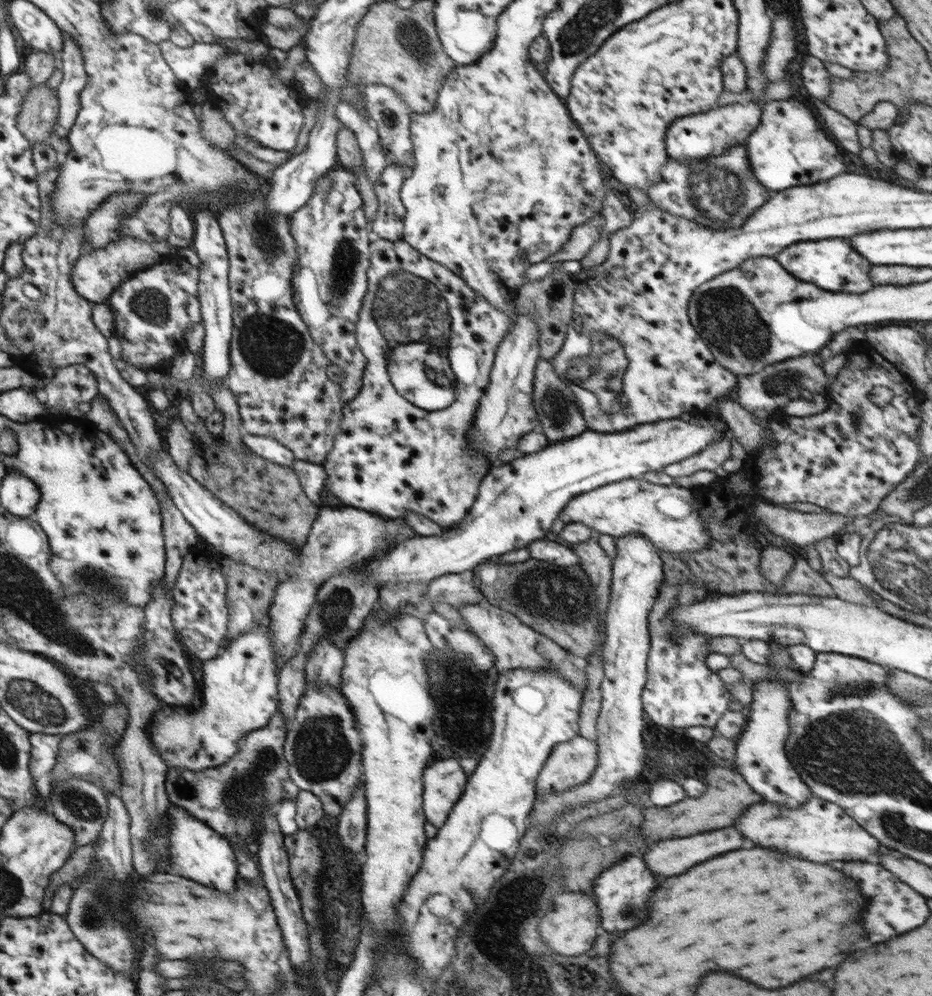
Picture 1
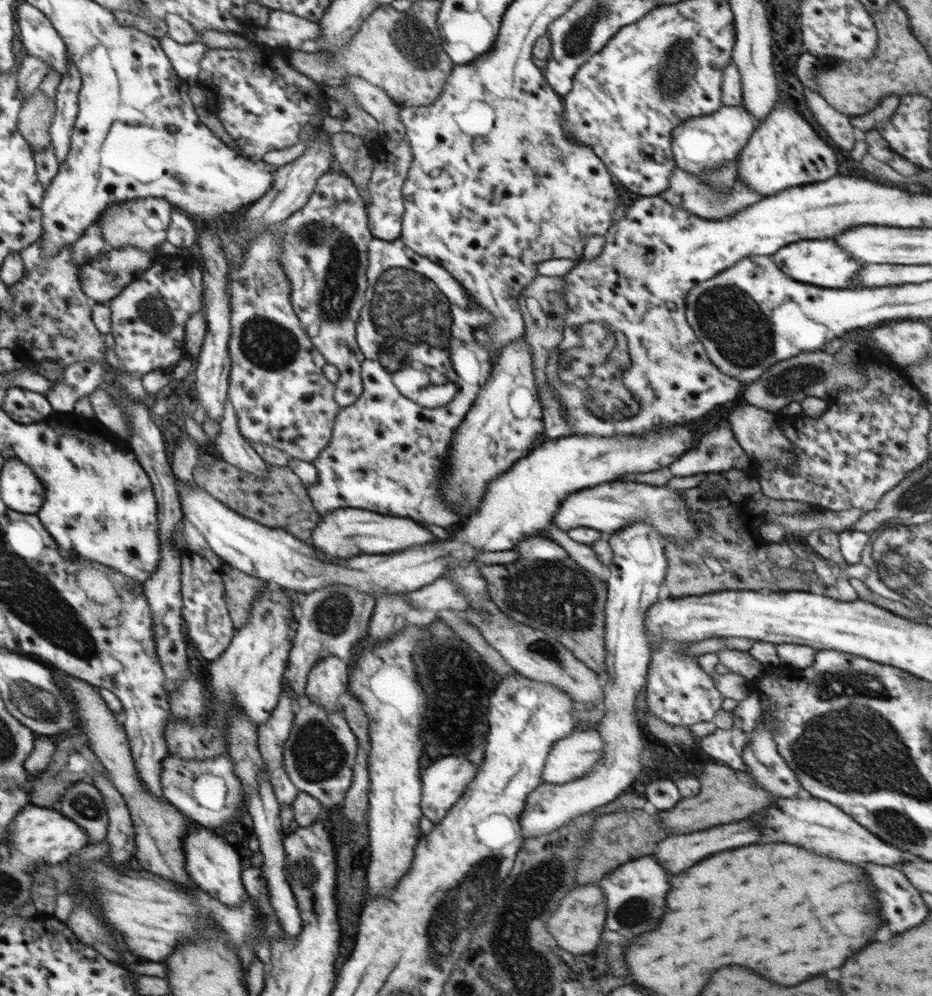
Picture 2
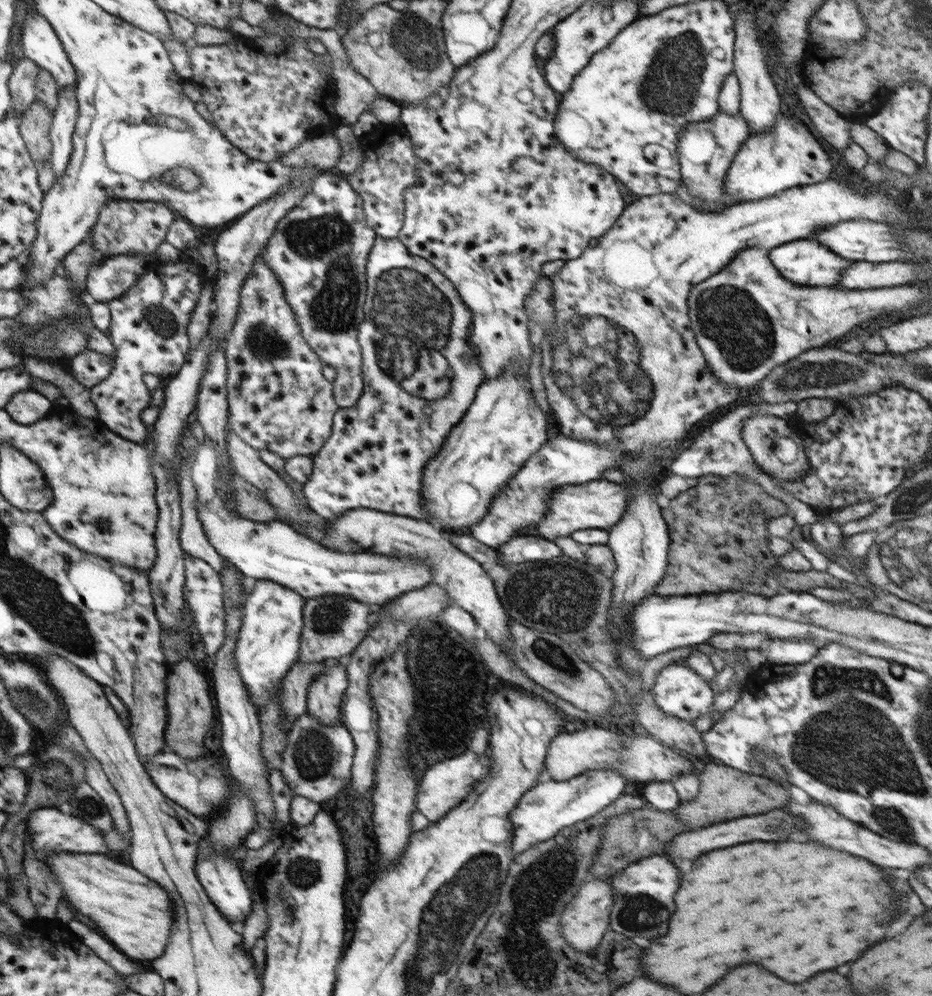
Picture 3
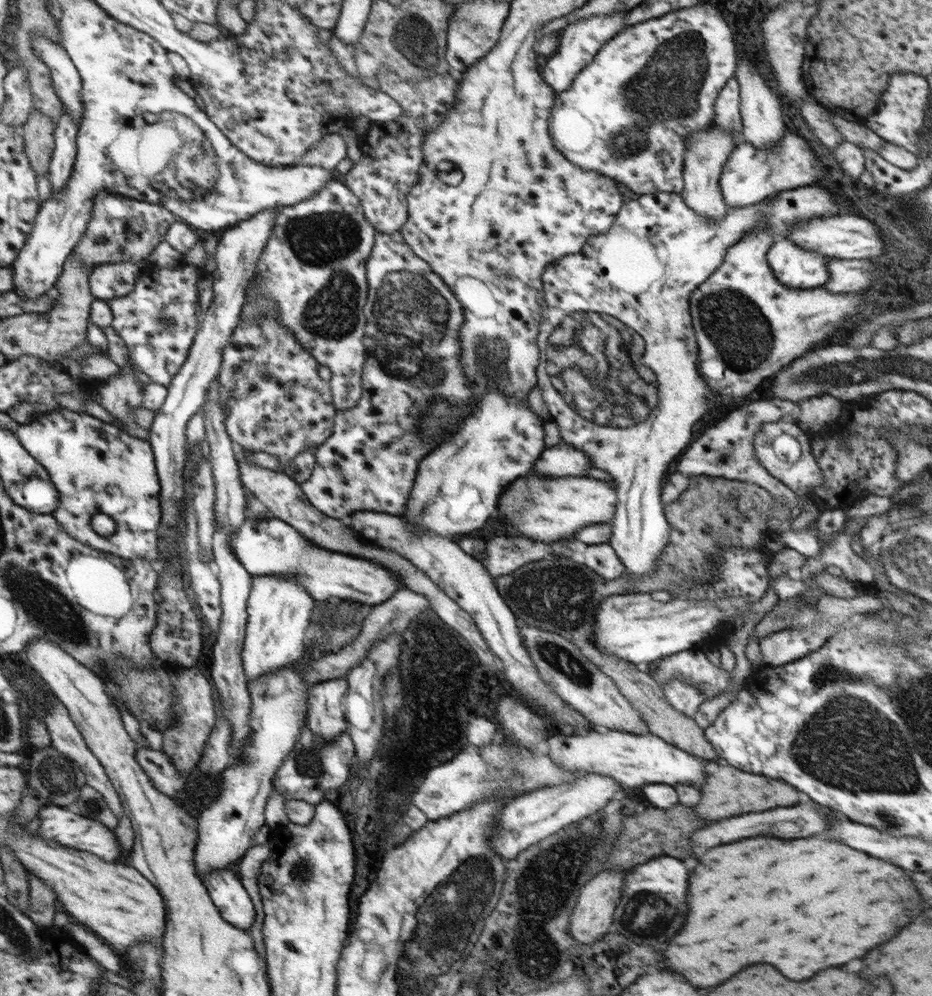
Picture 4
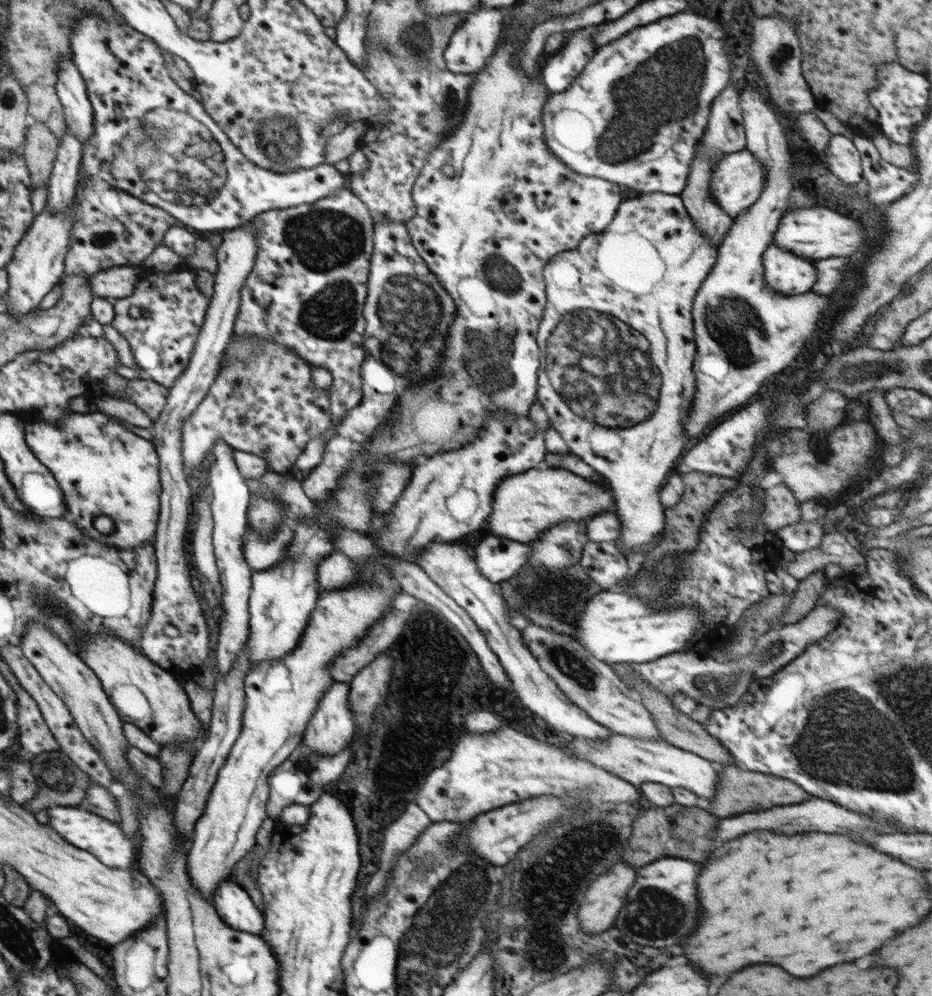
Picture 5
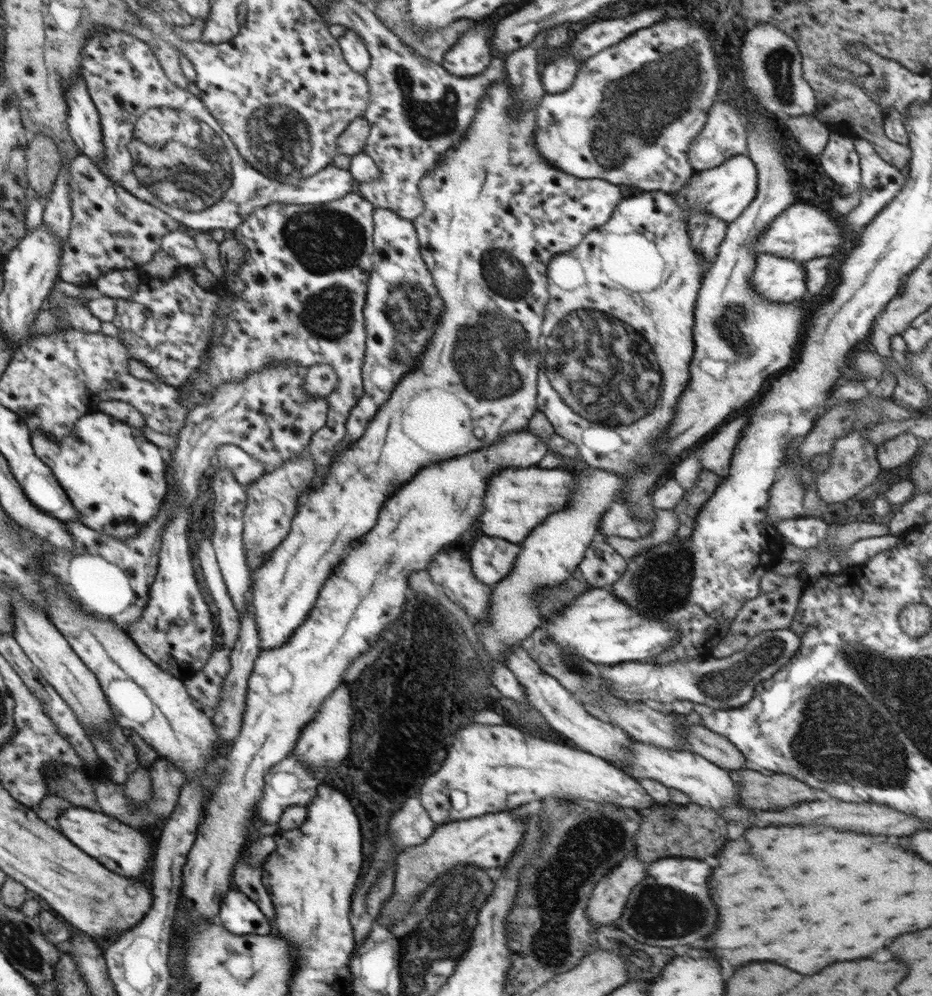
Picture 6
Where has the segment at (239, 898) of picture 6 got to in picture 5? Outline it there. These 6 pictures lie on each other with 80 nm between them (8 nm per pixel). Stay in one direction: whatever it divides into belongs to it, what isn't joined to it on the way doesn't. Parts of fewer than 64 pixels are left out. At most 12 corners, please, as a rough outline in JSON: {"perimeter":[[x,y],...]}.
{"perimeter":[[223,880],[212,902],[234,930],[261,935],[265,918],[243,887]]}

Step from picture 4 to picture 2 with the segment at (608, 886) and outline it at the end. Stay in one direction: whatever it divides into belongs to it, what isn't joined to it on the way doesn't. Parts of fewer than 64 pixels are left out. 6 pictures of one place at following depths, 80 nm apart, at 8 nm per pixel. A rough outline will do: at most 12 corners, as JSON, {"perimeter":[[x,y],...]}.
{"perimeter":[[598,884],[576,886],[547,929],[564,950],[598,948],[607,900]]}

